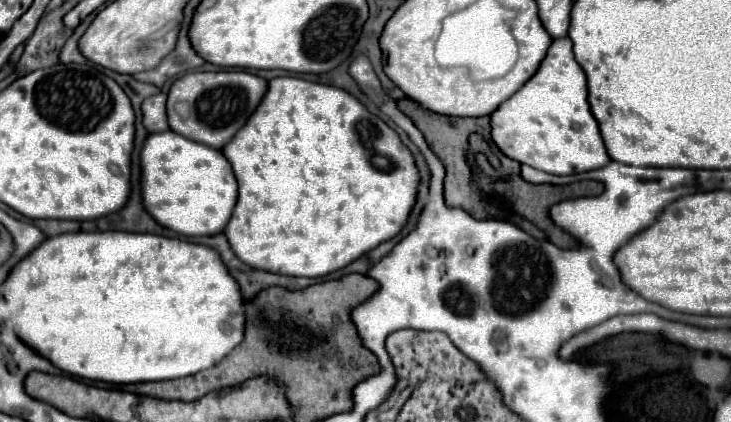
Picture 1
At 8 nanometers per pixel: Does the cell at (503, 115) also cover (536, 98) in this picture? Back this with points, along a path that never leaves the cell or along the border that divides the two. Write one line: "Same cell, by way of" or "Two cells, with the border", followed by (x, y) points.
Same cell, by way of (520, 110)

